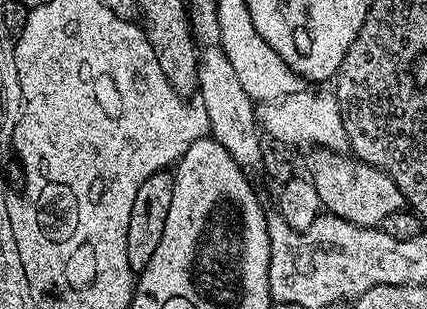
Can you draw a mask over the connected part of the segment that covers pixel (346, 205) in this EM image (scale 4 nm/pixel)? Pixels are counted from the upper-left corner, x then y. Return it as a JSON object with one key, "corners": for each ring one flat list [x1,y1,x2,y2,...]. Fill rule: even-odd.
{"corners":[[352,156,321,157,325,158,310,160,307,174,319,192,322,207,328,213,356,226,377,228,380,227,381,221,391,216,391,212,406,205,406,198,401,194,395,180,391,180,389,174,384,174,377,167,369,166,366,162,358,162]]}

